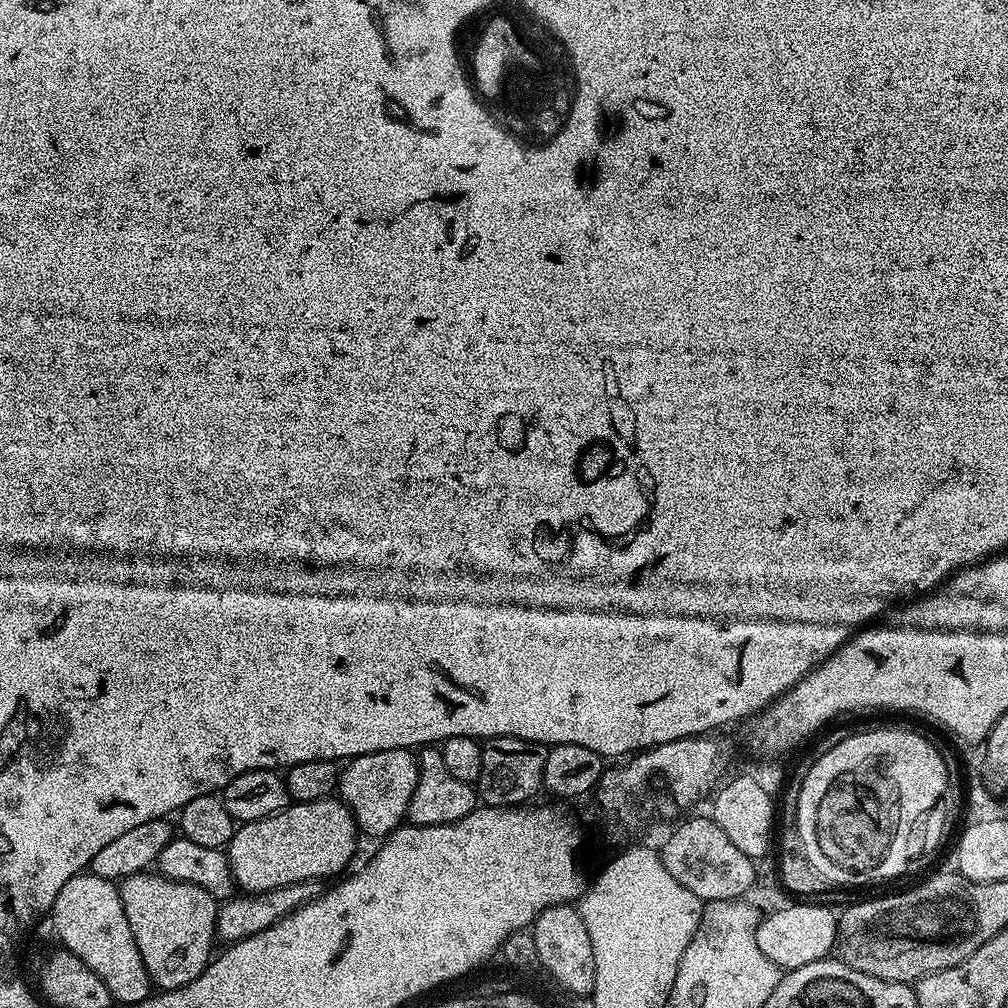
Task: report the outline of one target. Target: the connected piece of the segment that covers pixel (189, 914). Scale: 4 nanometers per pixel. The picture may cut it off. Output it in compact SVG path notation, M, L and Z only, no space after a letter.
M152 870L123 877L118 887L124 917L130 922L130 934L134 934L149 981L160 990L181 988L186 982L194 982L214 956L212 940L217 937L218 901L198 886L168 880Z

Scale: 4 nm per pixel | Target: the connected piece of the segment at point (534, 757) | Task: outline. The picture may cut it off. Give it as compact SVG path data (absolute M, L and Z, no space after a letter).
M513 736L491 737L482 747L482 774L478 774L475 789L479 799L490 808L515 808L529 803L528 800L537 791L543 789L542 770L546 770L546 754L548 748L543 744L535 744L529 740L519 740Z

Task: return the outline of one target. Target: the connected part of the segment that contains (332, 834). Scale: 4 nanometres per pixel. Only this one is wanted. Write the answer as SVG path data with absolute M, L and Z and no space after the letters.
M343 800L292 802L283 812L276 812L265 820L241 823L232 835L226 855L235 887L241 893L265 892L303 880L323 881L324 876L339 877L356 852L356 836L356 819Z

